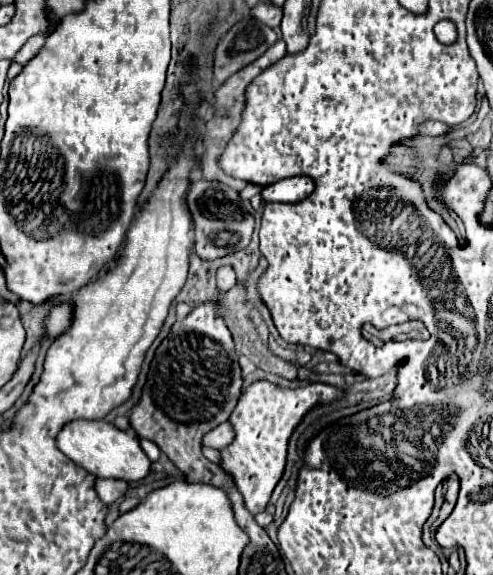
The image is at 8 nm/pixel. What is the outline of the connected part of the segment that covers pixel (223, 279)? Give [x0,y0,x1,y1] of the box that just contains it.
[216,266,234,292]

